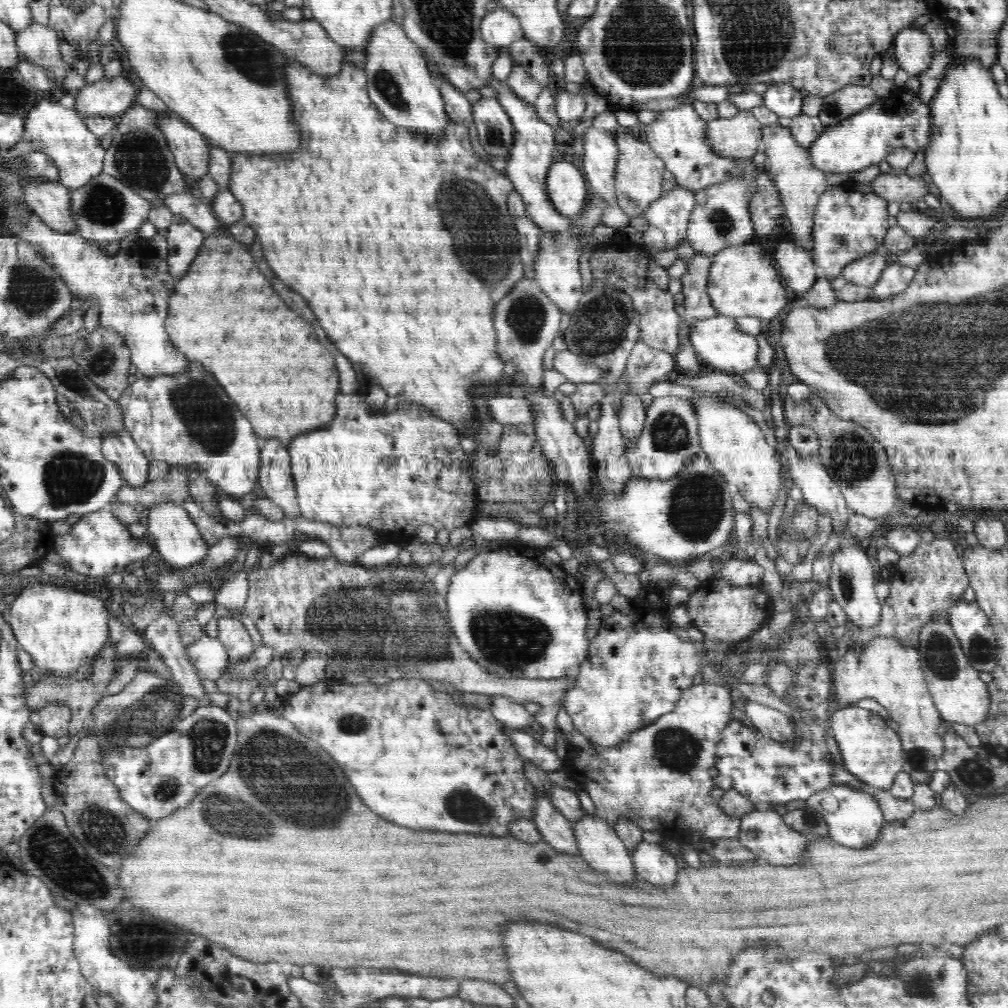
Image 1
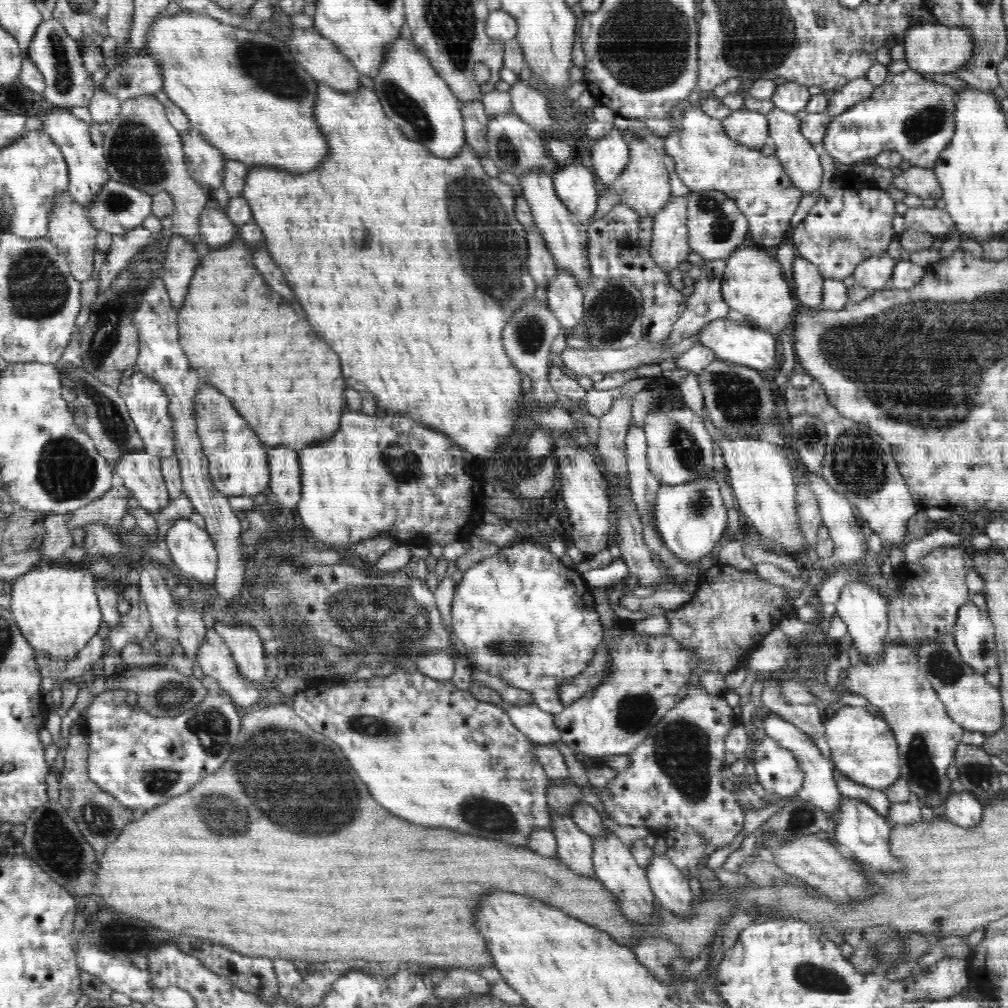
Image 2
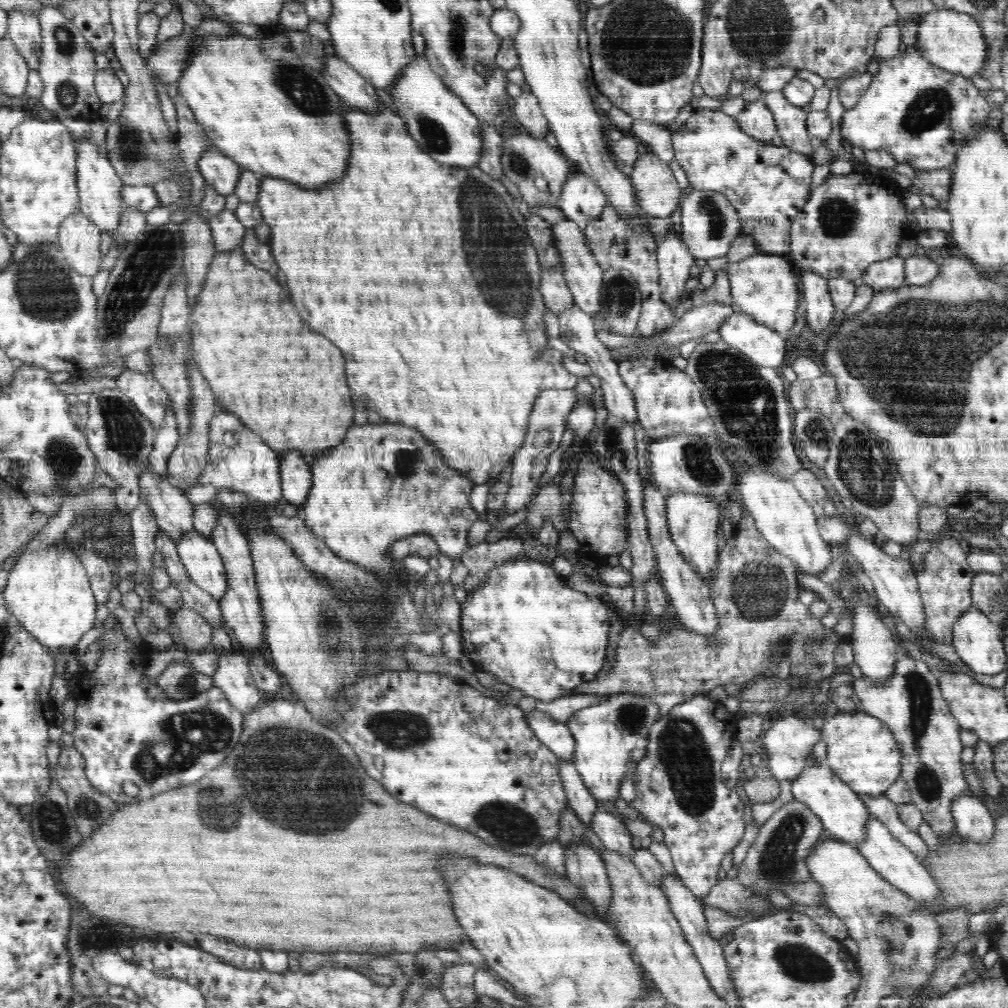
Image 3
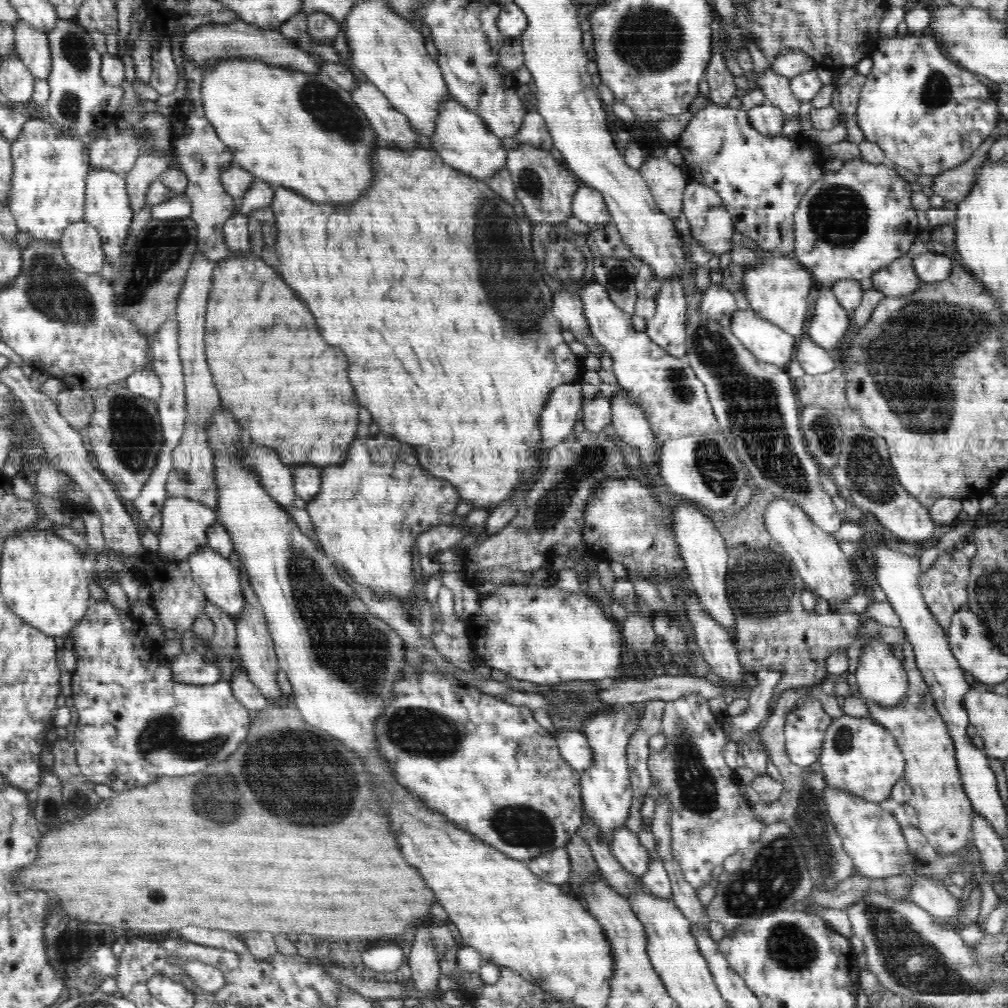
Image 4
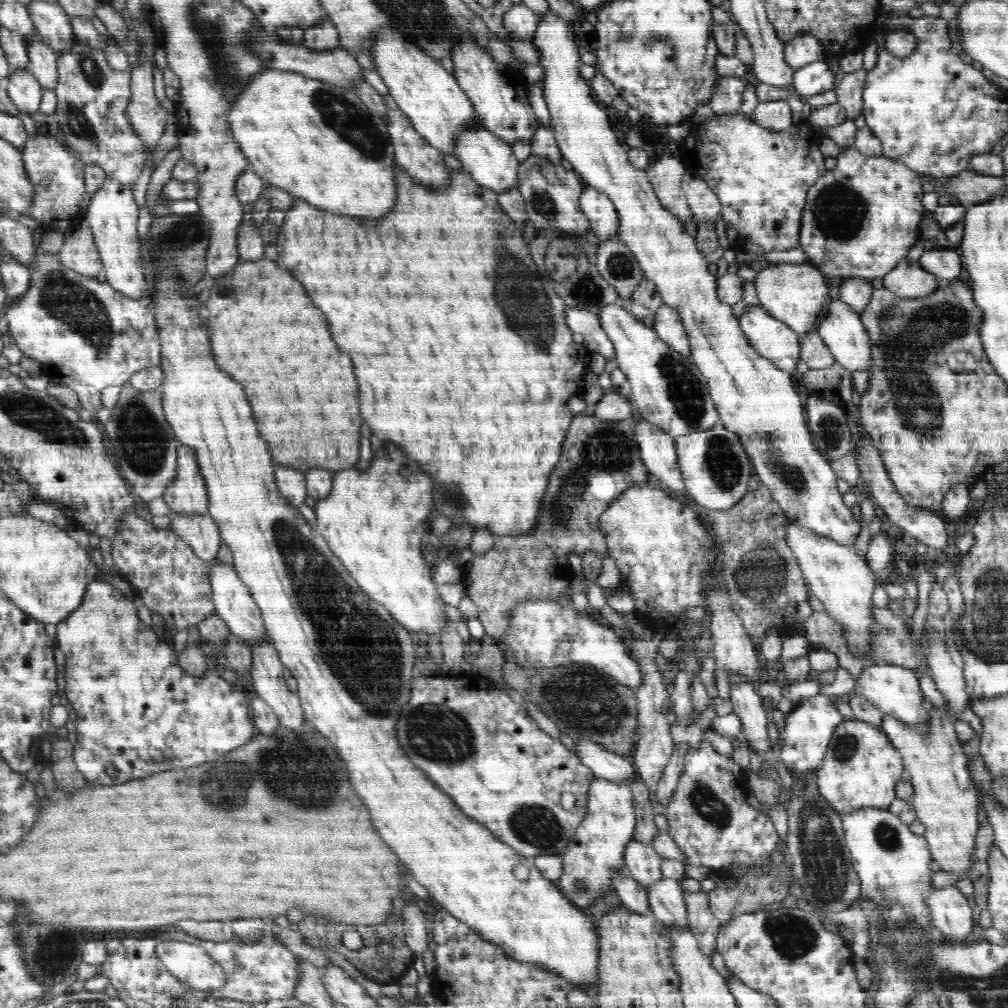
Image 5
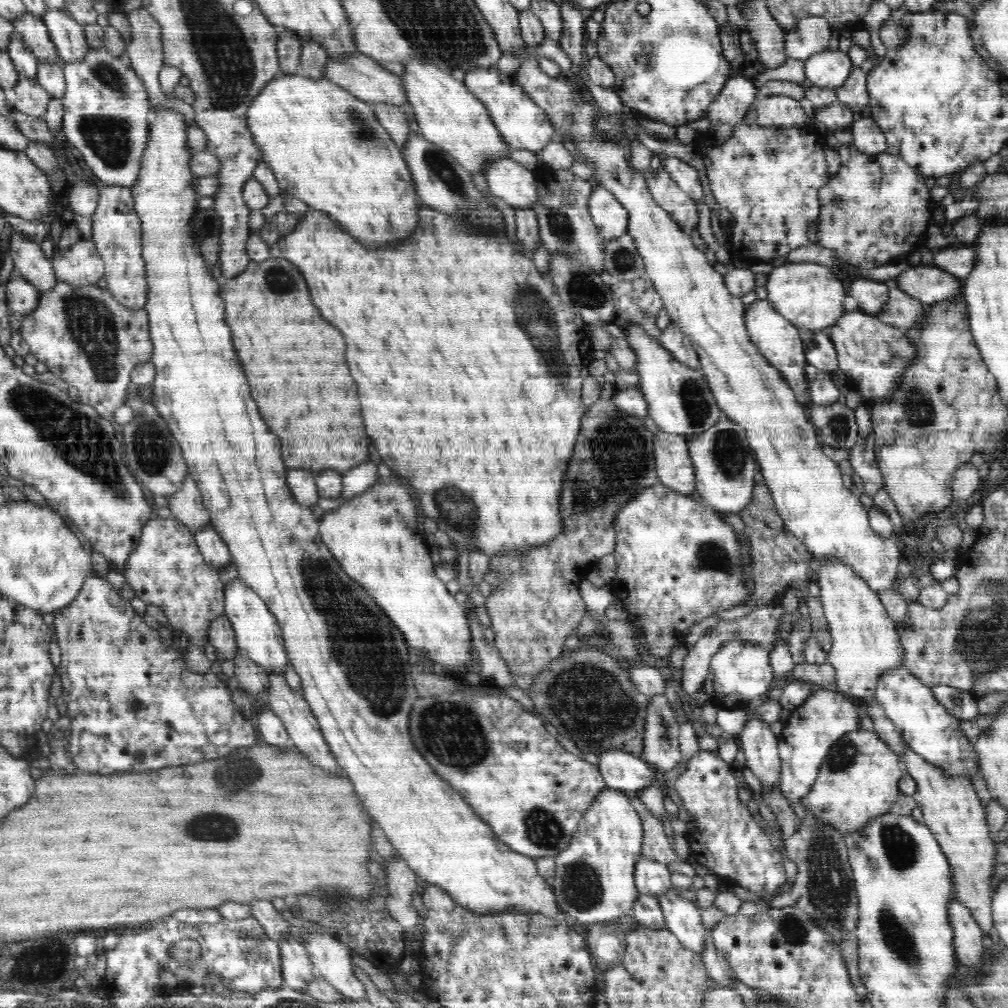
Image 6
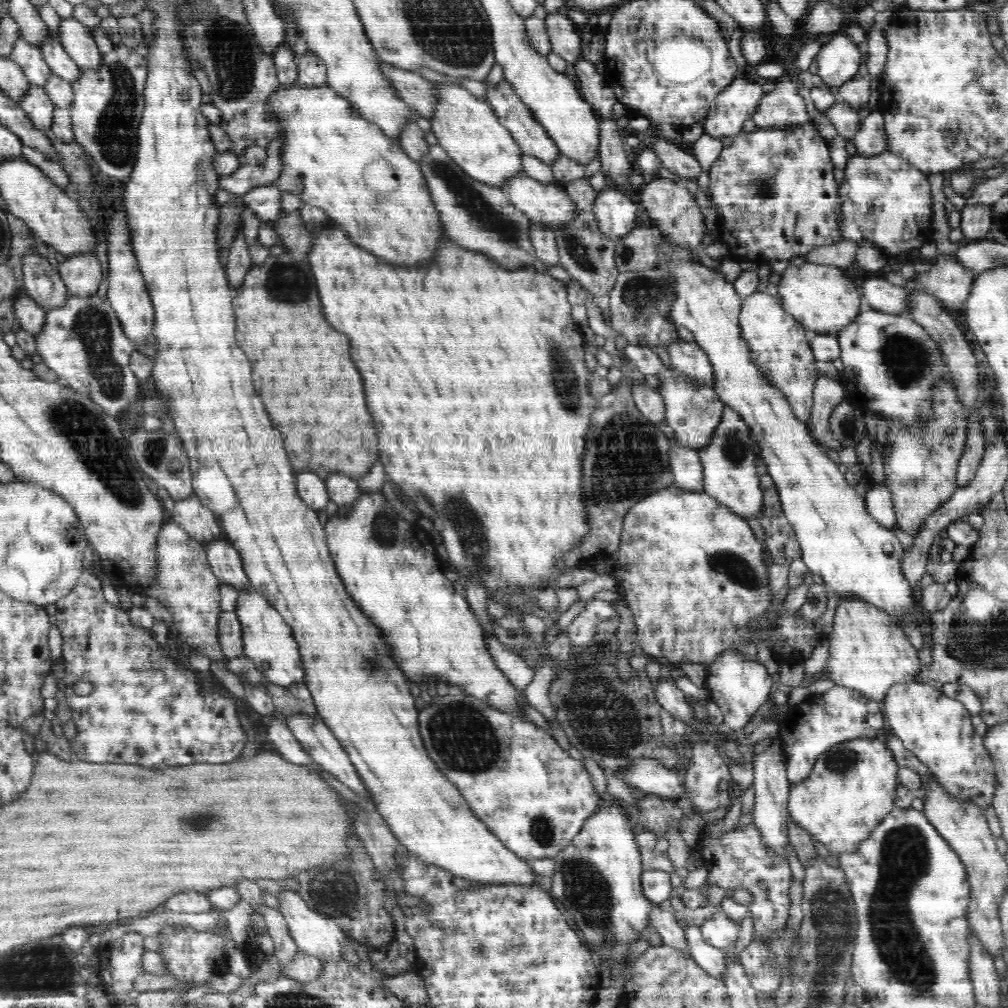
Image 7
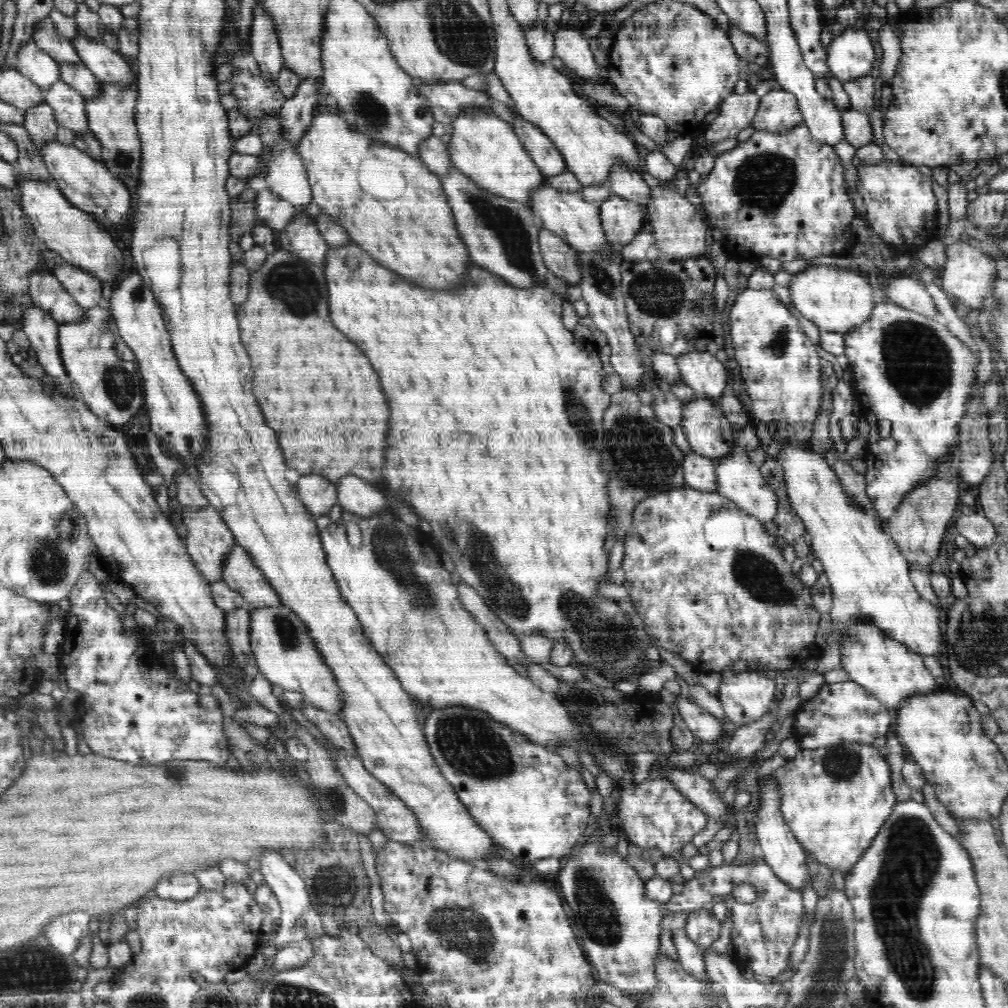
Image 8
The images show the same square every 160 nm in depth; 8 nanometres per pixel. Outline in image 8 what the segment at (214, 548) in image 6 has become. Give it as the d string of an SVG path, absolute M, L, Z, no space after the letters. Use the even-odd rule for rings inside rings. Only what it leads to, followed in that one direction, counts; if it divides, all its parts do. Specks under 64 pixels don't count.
M234 545L223 560L222 581L243 596L251 609L282 605L276 591L268 584L262 571L255 567L251 555Z

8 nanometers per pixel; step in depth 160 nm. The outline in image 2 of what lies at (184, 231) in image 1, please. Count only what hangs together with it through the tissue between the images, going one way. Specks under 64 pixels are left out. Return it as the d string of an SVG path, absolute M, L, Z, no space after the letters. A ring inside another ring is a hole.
M178 234L169 238L167 246L166 258L162 264L164 269L160 275L177 312L182 306L200 257L194 242Z

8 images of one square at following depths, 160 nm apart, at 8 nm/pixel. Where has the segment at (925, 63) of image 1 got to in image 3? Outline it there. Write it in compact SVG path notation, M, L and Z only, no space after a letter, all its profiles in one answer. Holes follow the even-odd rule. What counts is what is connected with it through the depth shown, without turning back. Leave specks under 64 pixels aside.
M938 10L925 14L917 28L917 41L913 48L917 48L920 56L926 62L939 66L954 74L972 77L980 74L987 63L987 45L980 25L970 14L955 10Z

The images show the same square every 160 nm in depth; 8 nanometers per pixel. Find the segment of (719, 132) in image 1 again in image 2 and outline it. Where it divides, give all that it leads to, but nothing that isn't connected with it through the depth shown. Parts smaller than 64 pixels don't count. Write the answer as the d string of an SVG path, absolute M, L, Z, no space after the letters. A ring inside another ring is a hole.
M754 109L732 111L721 122L728 138L754 149L762 148L769 136L767 116Z

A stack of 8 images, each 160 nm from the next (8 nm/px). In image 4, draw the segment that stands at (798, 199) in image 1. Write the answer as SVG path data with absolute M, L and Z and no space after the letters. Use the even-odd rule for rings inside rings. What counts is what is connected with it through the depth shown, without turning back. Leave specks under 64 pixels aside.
M771 64L767 71L758 75L759 88L764 93L765 100L777 106L783 113L786 121L791 121L792 116L800 116L800 104L795 94L790 88L790 79L776 74L771 69Z

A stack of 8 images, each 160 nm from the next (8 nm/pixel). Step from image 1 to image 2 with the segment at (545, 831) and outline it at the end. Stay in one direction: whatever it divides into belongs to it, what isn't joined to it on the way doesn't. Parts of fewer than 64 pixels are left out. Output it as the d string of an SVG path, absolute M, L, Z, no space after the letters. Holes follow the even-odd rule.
M551 814L549 829L556 837L557 858L576 874L596 877L591 859L593 837L580 830L571 817L561 814Z

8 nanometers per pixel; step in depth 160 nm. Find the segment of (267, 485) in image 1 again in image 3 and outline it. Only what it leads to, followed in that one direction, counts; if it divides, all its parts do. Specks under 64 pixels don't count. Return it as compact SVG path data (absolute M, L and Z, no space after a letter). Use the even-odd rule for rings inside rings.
M297 450L286 451L281 455L281 493L288 503L302 506L311 489L310 462L306 460Z

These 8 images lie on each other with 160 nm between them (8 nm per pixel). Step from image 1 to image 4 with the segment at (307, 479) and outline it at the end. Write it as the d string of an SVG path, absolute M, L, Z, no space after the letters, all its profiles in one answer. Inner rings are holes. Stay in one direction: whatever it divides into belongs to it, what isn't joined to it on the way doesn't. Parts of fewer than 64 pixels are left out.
M378 434L352 442L346 462L338 466L321 468L320 492L307 502L305 509L327 557L344 568L356 583L372 589L372 593L390 593L398 597L400 607L403 604L414 605L409 612L404 610L404 613L415 620L417 606L408 599L412 598L411 590L416 582L412 573L412 547L420 534L431 526L436 524L459 526L460 517L454 511L458 502L460 502L458 489L446 480L428 474L420 466L412 446L398 442L392 436Z

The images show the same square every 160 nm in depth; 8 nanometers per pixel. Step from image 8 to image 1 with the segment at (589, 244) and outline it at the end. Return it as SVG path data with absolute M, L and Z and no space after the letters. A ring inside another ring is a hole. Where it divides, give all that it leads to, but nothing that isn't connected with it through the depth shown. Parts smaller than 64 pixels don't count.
M388 19L376 26L364 46L367 89L378 110L400 128L439 137L447 125L447 110L440 94L439 81L431 76L420 47L405 33L403 26Z

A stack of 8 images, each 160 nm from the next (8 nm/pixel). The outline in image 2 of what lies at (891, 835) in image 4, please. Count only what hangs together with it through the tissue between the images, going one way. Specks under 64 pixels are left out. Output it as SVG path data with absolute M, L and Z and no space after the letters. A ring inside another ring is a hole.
M774 713L768 714L768 716L763 719L762 726L764 727L764 731L766 731L766 735L770 737L770 740L774 740L780 748L796 757L800 768L804 771L804 782L802 782L802 788L797 795L797 799L804 800L822 810L825 816L829 818L829 821L833 822L834 816L836 816L838 810L840 810L840 804L842 804L841 798L844 796L836 786L833 777L834 770L832 770L831 767L832 762L824 758L824 755L820 753L814 741L812 741L806 733L802 733L800 728L782 719L780 716Z

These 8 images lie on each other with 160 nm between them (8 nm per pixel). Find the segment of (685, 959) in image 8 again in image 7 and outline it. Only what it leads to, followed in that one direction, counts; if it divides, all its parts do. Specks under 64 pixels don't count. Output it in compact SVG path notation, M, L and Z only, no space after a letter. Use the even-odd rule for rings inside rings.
M653 903L649 912L649 926L662 936L664 944L680 954L689 954L683 928L675 913L663 910L657 903Z

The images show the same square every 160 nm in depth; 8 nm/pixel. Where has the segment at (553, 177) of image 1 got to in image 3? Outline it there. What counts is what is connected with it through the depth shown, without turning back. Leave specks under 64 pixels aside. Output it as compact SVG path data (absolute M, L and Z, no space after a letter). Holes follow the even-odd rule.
M574 170L564 183L557 207L584 231L586 224L598 220L602 210L608 205L608 197L596 181L586 173Z

